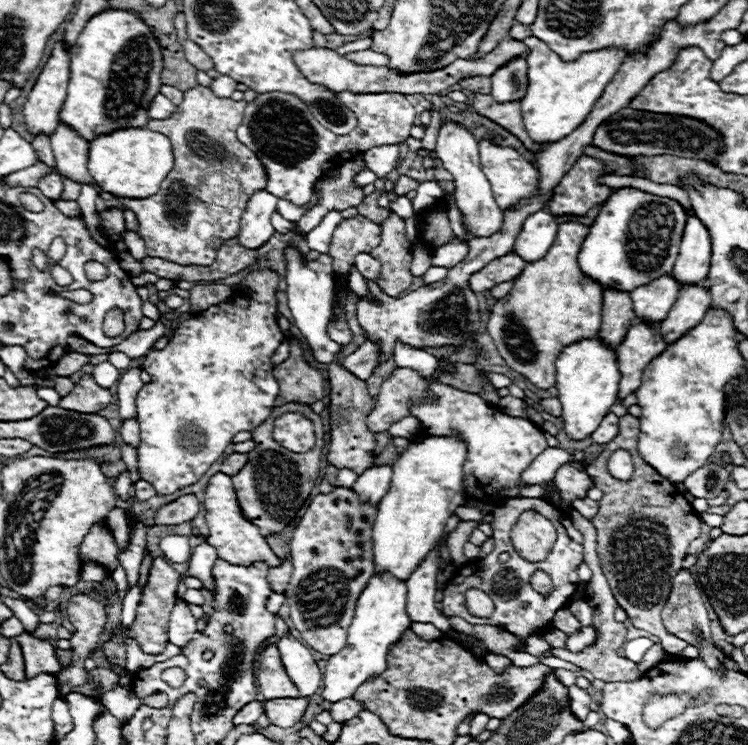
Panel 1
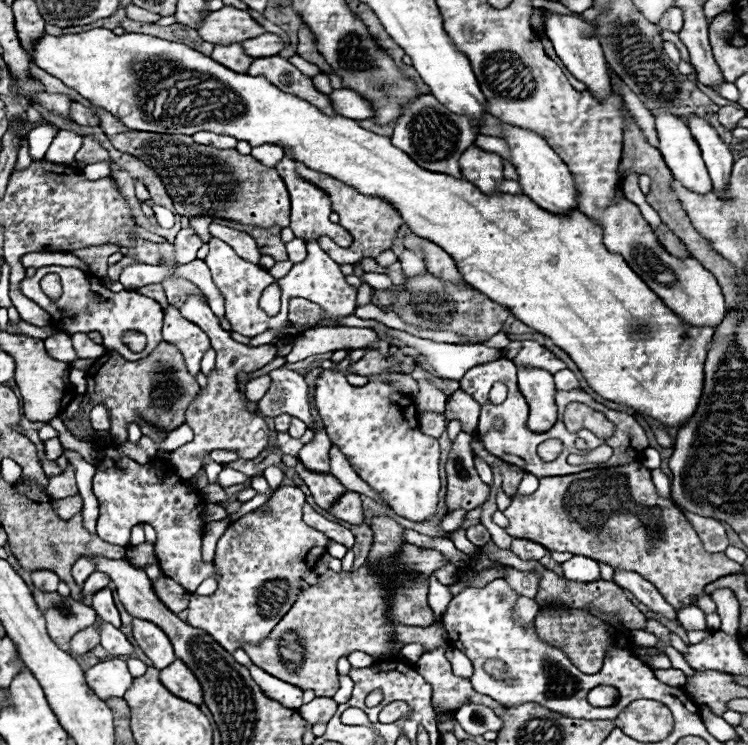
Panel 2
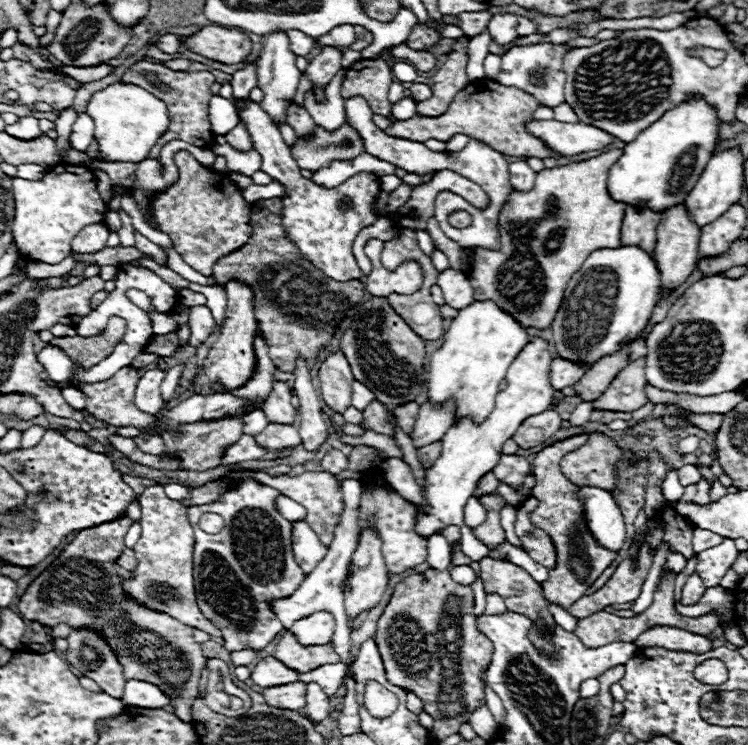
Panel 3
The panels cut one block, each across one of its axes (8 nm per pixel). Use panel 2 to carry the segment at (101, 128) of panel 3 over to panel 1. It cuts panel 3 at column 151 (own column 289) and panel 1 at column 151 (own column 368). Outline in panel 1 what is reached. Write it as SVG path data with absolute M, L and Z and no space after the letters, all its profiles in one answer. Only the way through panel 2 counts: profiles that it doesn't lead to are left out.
M148 128L118 130L116 134L104 134L90 142L88 172L100 188L118 198L148 198L160 190L162 180L168 170L174 168L172 144L164 134L152 132Z

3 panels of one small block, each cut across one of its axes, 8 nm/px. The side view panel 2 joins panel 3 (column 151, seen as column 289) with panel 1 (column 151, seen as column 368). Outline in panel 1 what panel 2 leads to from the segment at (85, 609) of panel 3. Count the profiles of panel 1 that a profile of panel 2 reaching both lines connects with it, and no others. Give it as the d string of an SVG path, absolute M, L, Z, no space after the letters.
M154 558L154 564L150 568L150 578L146 582L146 592L142 596L134 626L130 630L130 634L140 642L140 648L146 654L160 654L168 644L168 618L176 604L178 580L180 580L180 574L166 562L166 558Z

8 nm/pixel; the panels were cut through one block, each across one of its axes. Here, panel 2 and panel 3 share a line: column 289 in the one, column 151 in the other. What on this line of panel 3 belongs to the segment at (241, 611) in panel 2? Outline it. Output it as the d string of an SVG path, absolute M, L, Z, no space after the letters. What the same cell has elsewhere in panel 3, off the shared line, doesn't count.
M154 484L140 494L142 506L142 536L134 546L136 552L136 570L130 578L122 578L124 592L142 606L150 610L160 610L192 628L200 628L212 636L222 636L222 632L204 618L196 602L196 590L192 580L192 550L194 550L194 532L186 518L186 506L176 500L170 500L164 494L164 488Z

